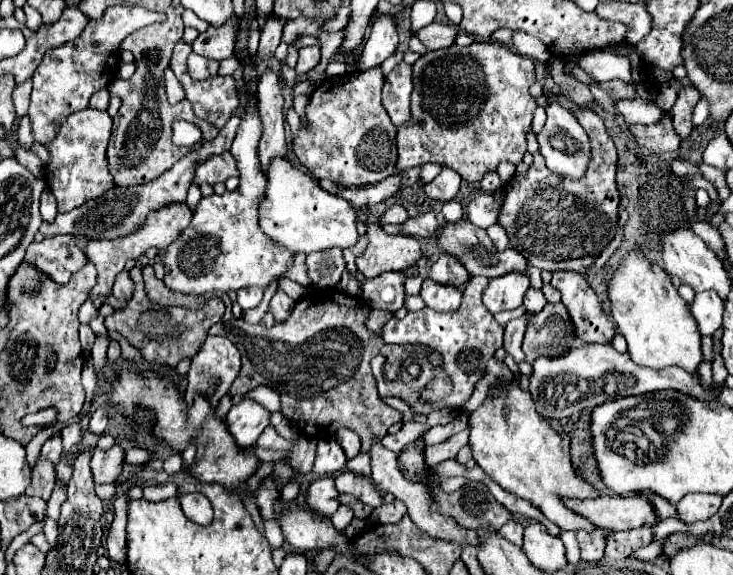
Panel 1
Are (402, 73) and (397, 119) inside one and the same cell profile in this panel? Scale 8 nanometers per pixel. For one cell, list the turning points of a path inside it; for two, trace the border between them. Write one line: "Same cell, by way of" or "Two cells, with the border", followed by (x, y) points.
Same cell, by way of (398, 118)

